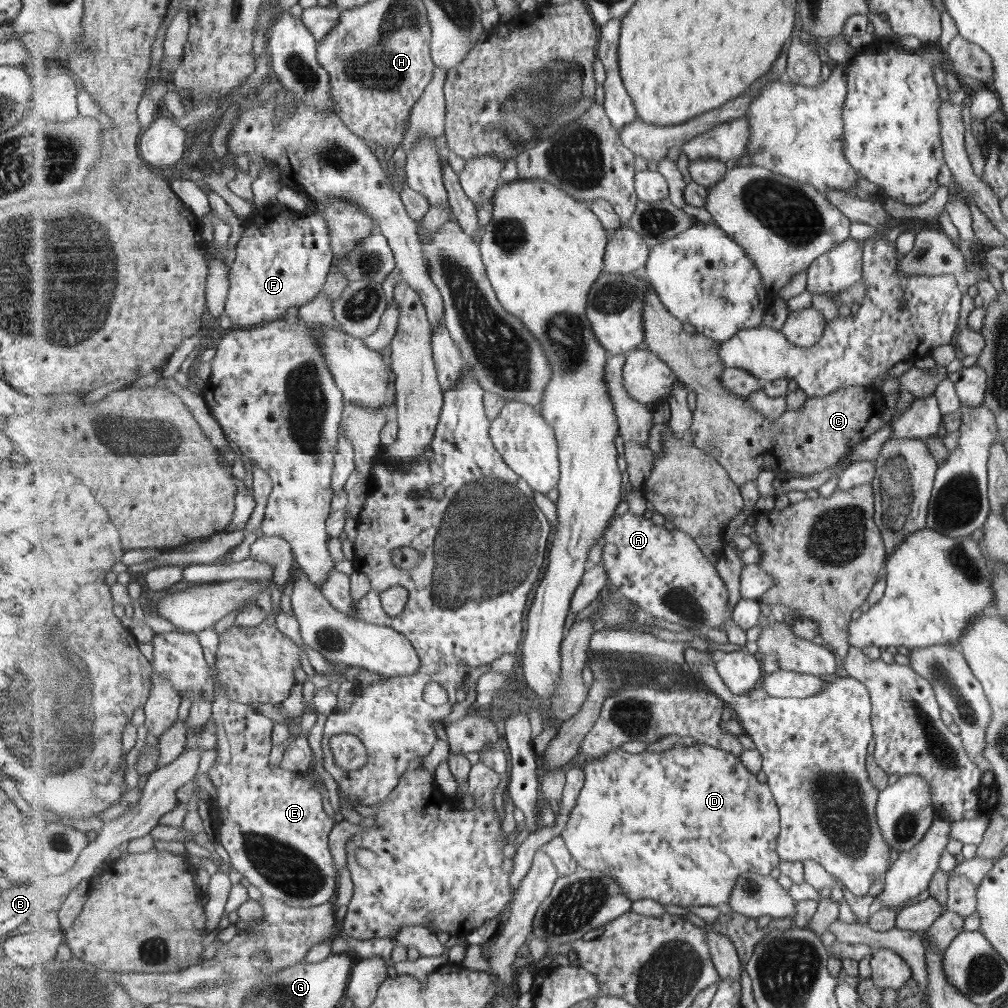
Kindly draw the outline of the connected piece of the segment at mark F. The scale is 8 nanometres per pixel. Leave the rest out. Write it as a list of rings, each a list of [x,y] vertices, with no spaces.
[[[276,204],[272,212],[261,209],[245,219],[245,234],[238,242],[236,258],[230,269],[230,293],[224,314],[228,315],[233,328],[274,324],[282,320],[289,308],[301,307],[313,302],[324,289],[334,262],[328,220],[318,208],[302,212],[290,211],[285,205]]]

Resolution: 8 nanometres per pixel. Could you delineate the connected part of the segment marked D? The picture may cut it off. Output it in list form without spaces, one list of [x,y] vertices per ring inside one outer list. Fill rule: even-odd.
[[[692,744],[689,747],[673,746],[661,752],[643,751],[630,754],[620,748],[610,750],[602,757],[585,759],[583,769],[586,774],[577,806],[562,832],[568,849],[577,860],[578,866],[589,871],[599,871],[612,876],[621,887],[622,893],[631,900],[651,898],[662,904],[675,906],[721,906],[729,904],[738,878],[746,872],[756,872],[763,876],[776,874],[780,864],[778,853],[781,832],[780,806],[774,798],[768,782],[761,783],[755,773],[744,765],[741,757],[706,744]]]

